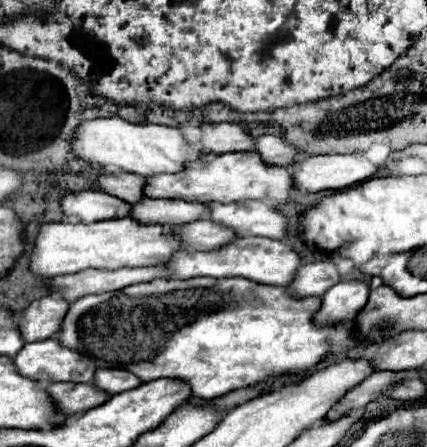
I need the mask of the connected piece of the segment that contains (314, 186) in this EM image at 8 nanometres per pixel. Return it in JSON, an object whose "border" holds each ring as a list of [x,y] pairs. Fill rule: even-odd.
{"border":[[[362,152],[354,154],[328,154],[310,156],[290,166],[298,190],[344,190],[376,176],[378,166],[372,164]]]}

